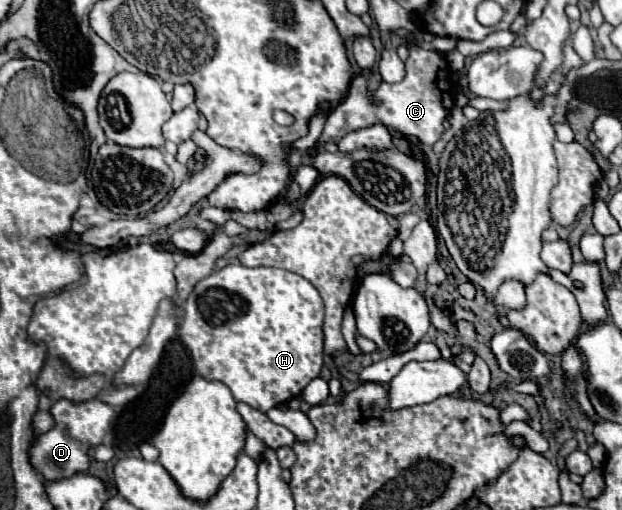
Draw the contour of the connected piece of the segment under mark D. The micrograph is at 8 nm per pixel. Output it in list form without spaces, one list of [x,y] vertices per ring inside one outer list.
[[[97,399],[85,401],[81,405],[73,405],[71,401],[55,401],[51,407],[51,413],[57,421],[57,425],[37,437],[37,443],[31,445],[31,465],[47,479],[55,481],[61,477],[71,477],[77,471],[85,471],[89,467],[89,445],[99,445],[109,429],[109,421],[113,417],[113,409]]]

